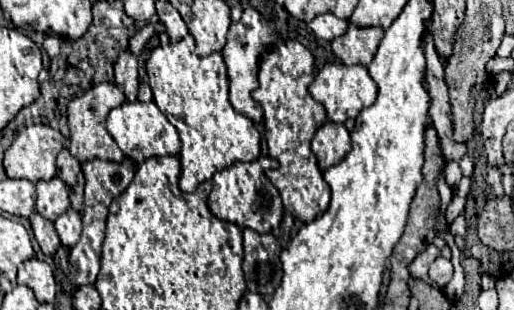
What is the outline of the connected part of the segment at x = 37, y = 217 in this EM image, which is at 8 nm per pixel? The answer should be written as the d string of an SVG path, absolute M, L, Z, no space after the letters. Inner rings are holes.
M33 212L33 216L31 216L31 228L33 228L33 234L35 234L35 238L37 238L43 254L47 254L47 256L55 254L55 250L57 250L57 246L61 242L59 242L59 236L57 236L57 230L55 230L53 222L47 220L47 218L43 218L39 212Z

